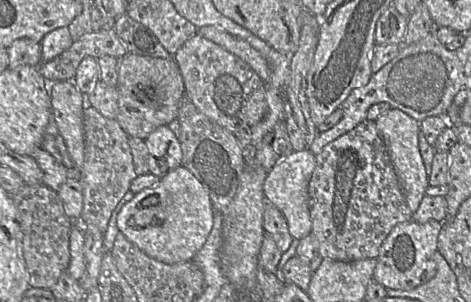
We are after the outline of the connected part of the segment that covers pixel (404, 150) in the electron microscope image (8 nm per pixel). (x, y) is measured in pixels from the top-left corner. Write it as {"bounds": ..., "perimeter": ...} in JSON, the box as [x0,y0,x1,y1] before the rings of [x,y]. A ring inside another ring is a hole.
{"bounds":[375,108,429,214],"perimeter":[[[392,108],[380,115],[375,120],[375,124],[384,141],[388,156],[401,185],[406,202],[414,214],[418,210],[429,186],[428,175],[421,157],[418,143],[420,122],[402,110]]]}

